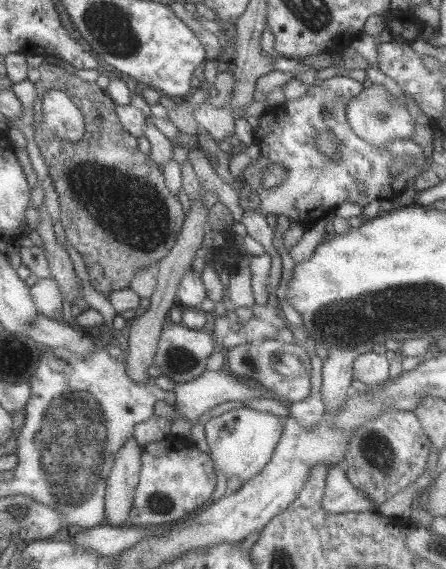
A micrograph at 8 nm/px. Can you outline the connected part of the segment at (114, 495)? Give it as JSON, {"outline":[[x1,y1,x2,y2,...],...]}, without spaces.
{"outline":[[132,436,116,458,105,503,107,524,117,527,132,525,130,512,134,505,136,489,141,482,144,448,135,436]]}

